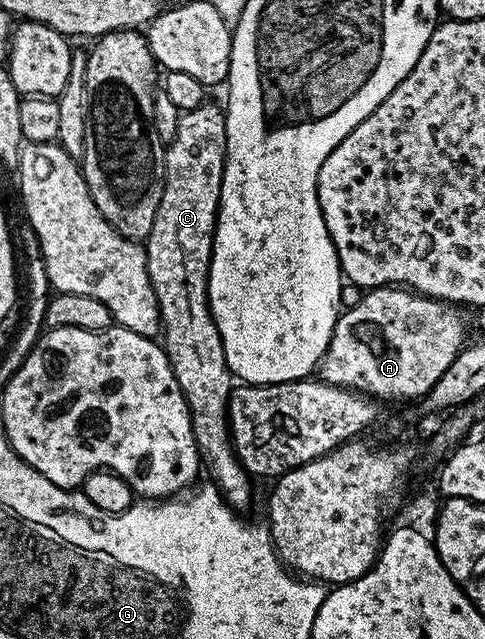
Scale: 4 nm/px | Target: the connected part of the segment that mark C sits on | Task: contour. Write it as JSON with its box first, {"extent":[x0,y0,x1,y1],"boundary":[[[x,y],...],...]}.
{"extent":[144,100,254,512],"boundary":[[[212,100],[202,102],[199,108],[187,110],[181,114],[179,120],[179,128],[175,132],[175,140],[171,140],[165,148],[165,187],[163,188],[163,200],[159,200],[159,212],[155,212],[155,224],[151,224],[151,232],[148,238],[144,239],[145,247],[145,263],[147,264],[147,272],[151,276],[151,288],[155,288],[155,296],[159,304],[159,312],[161,313],[161,328],[163,331],[163,349],[165,355],[169,357],[171,368],[175,372],[175,380],[179,384],[179,388],[183,392],[183,396],[187,400],[187,408],[191,416],[191,424],[193,425],[193,435],[197,441],[197,453],[201,456],[204,469],[209,469],[212,485],[217,487],[217,491],[224,498],[228,506],[233,507],[234,511],[245,512],[249,505],[253,502],[253,482],[254,479],[245,471],[243,464],[237,459],[236,452],[233,451],[233,437],[229,434],[229,397],[233,395],[235,389],[235,379],[229,373],[229,365],[225,359],[223,352],[223,340],[219,336],[219,328],[215,324],[215,320],[209,311],[209,265],[211,264],[211,256],[213,255],[213,233],[217,227],[217,209],[219,208],[219,196],[221,195],[221,185],[223,184],[223,168],[225,167],[225,149],[227,148],[227,132],[225,131],[225,110],[217,107]]]}

